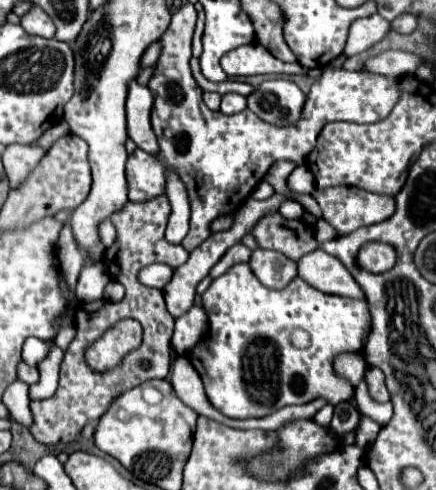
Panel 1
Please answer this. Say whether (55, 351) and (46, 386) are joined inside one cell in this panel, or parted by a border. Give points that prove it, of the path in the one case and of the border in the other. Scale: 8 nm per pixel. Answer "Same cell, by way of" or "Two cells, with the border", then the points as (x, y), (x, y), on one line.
Same cell, by way of (49, 369)

